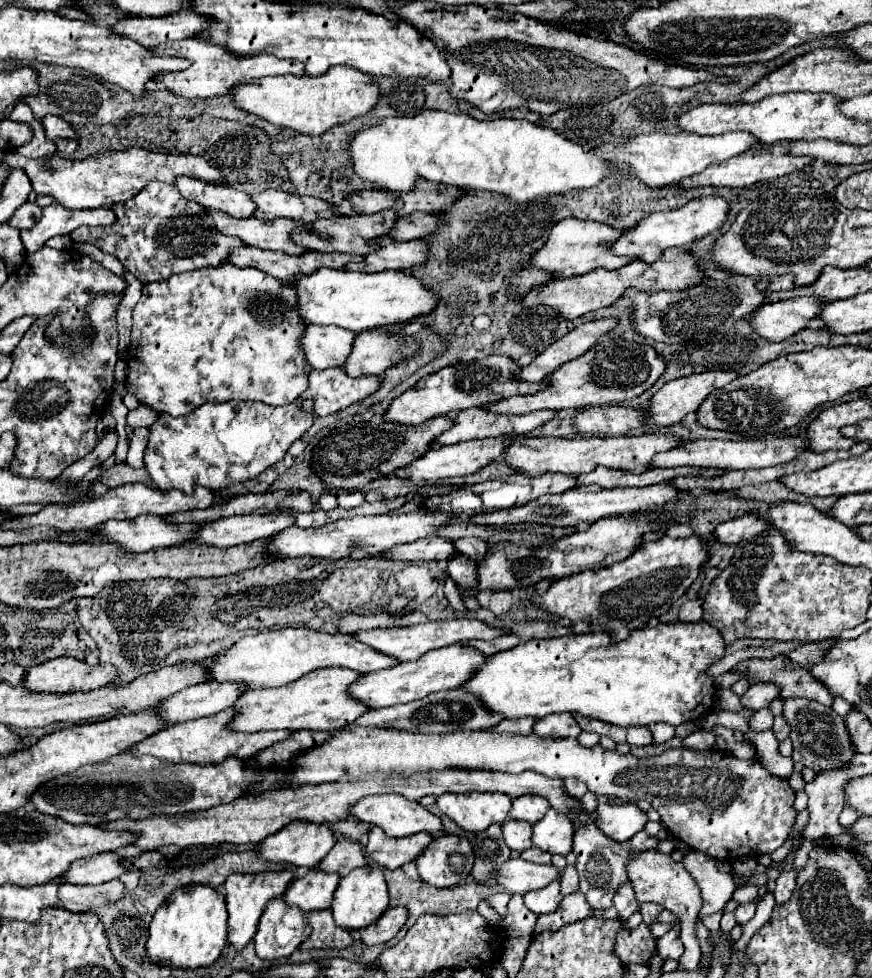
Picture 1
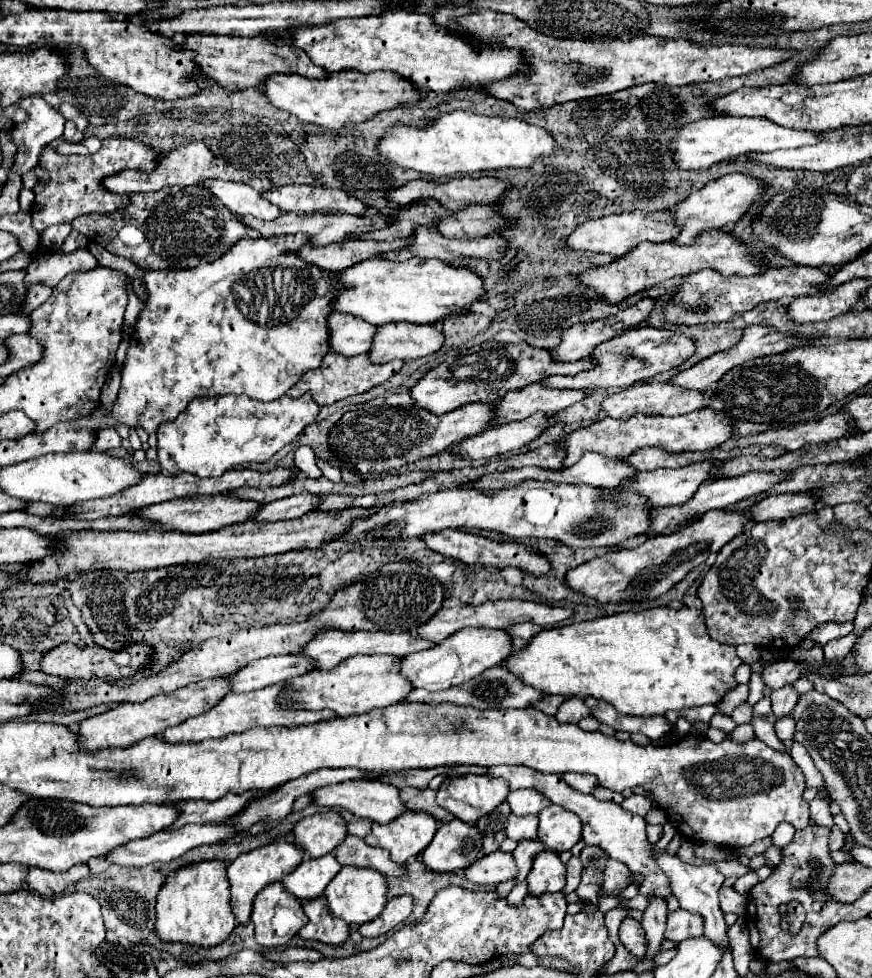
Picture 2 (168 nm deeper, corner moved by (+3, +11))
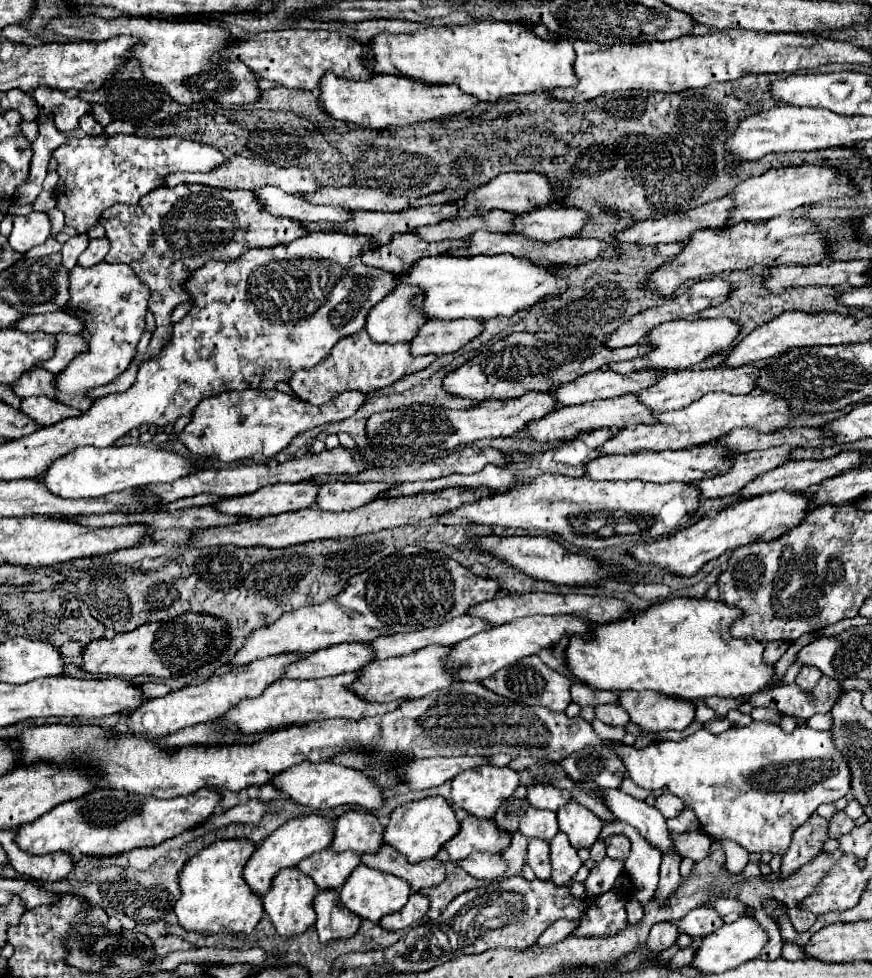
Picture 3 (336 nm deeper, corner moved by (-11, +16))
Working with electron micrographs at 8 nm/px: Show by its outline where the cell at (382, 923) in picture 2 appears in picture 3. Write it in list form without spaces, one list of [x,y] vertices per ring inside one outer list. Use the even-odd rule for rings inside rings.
[[[411,894],[409,902],[405,904],[405,908],[401,912],[395,914],[387,914],[381,920],[381,926],[385,930],[403,930],[403,928],[411,928],[413,924],[417,924],[429,910],[429,900],[425,894]]]

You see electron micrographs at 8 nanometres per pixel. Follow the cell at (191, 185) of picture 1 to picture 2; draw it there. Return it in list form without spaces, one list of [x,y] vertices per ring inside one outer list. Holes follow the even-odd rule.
[[[211,179],[203,183],[225,207],[229,207],[235,215],[253,215],[257,219],[271,221],[281,211],[265,201],[259,191],[245,183],[231,183],[231,181],[221,181],[221,179]]]

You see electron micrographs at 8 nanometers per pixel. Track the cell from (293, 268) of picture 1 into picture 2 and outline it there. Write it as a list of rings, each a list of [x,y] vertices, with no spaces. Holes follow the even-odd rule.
[[[349,239],[349,241],[341,241],[341,243],[331,243],[325,247],[313,247],[313,245],[303,245],[297,251],[297,257],[317,265],[323,271],[341,271],[349,265],[355,265],[357,261],[365,261],[371,257],[377,257],[383,251],[395,251],[405,247],[407,241],[405,239],[397,239],[393,243],[387,241],[361,241],[361,239]]]

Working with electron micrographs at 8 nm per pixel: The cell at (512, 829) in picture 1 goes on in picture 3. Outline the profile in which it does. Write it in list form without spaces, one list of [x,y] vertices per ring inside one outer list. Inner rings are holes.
[[[529,808],[525,816],[519,822],[519,832],[531,840],[531,838],[543,838],[551,840],[559,828],[557,828],[557,816],[551,810],[539,810],[539,808]]]

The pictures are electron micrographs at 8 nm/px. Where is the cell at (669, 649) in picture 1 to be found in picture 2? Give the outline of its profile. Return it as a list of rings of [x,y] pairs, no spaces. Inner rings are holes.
[[[655,607],[639,613],[615,613],[597,617],[593,621],[543,629],[533,635],[533,639],[521,651],[507,657],[501,665],[543,695],[595,697],[613,705],[617,713],[653,717],[665,715],[667,711],[719,703],[723,695],[737,685],[733,673],[741,663],[743,661],[735,655],[735,647],[723,645],[709,635],[701,611],[693,607]]]

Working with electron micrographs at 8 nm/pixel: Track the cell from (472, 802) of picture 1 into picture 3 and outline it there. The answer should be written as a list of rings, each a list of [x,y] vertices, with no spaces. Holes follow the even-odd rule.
[[[483,766],[465,770],[453,778],[451,800],[455,806],[467,810],[475,818],[493,818],[503,800],[507,800],[519,786],[519,772],[509,766]]]

